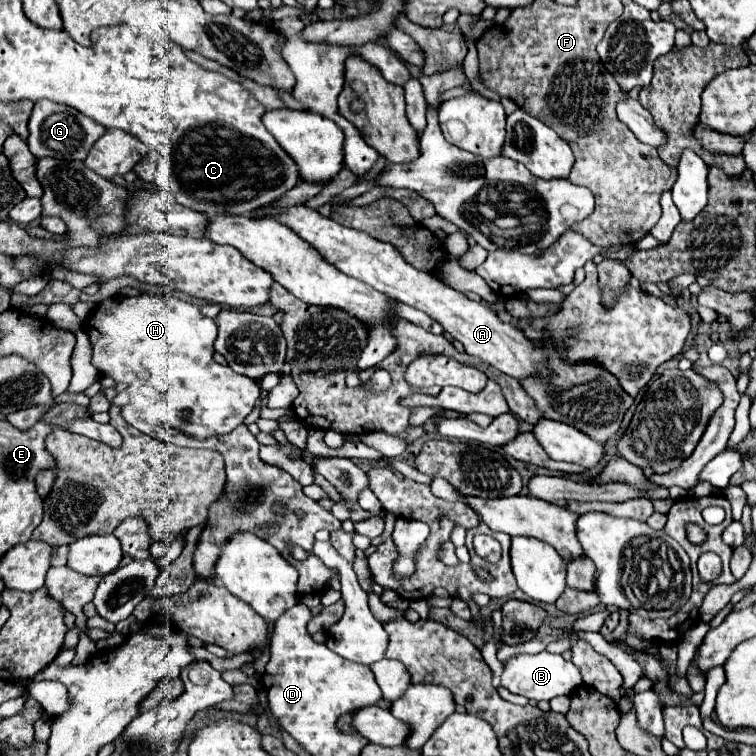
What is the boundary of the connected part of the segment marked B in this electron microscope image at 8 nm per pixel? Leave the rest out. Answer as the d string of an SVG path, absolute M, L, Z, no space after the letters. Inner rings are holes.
M540 652L536 656L514 656L504 664L502 672L502 686L508 686L510 692L522 694L532 700L552 700L554 696L562 694L572 694L576 688L580 688L582 674L576 664L570 660L564 660L560 654L550 654L550 652Z

